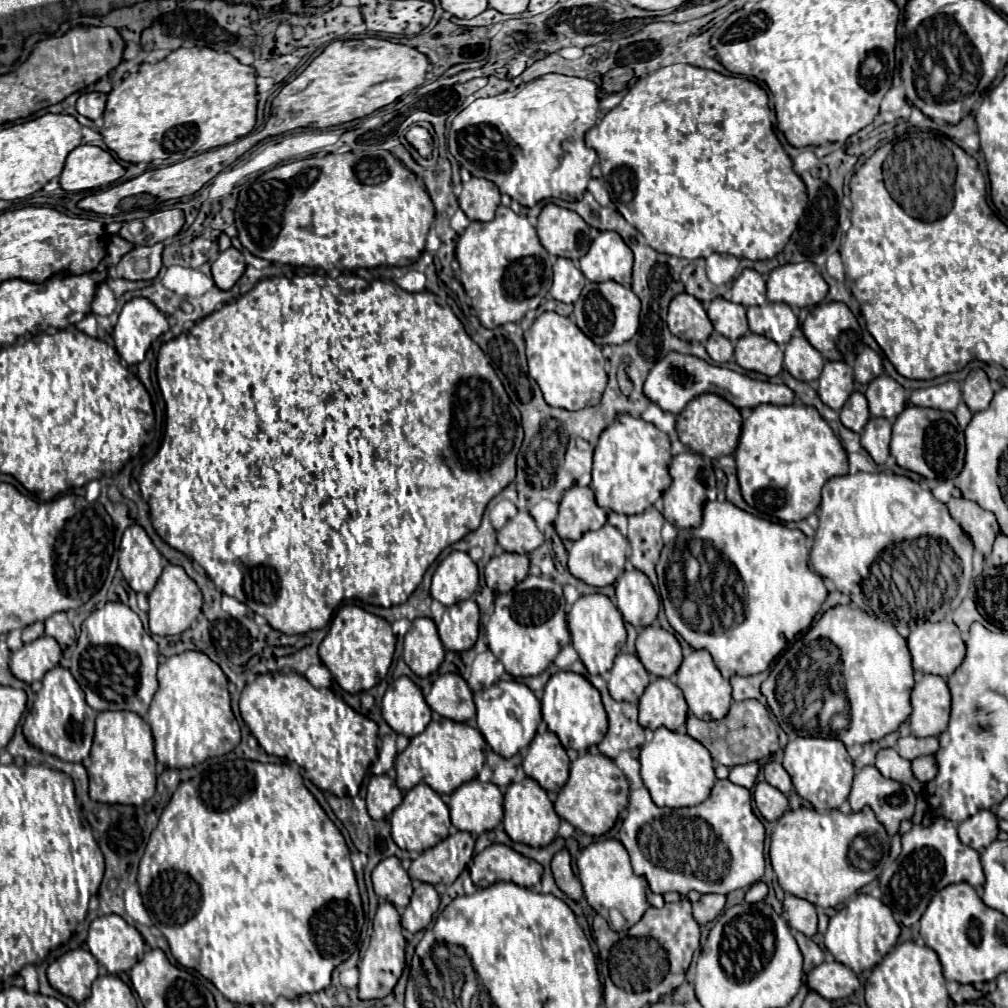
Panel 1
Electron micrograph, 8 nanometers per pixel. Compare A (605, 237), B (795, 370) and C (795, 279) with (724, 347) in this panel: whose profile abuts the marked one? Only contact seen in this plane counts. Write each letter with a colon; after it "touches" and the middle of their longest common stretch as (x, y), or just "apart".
A: apart
B: apart
C: apart

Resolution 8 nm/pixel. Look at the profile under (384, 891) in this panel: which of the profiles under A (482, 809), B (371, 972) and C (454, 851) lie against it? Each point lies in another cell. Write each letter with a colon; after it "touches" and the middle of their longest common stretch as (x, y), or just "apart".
A: apart
B: touches (392, 904)
C: touches (409, 876)

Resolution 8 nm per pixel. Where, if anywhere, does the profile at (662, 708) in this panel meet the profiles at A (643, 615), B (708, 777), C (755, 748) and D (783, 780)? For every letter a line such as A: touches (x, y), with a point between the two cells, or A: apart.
A: apart
B: touches (668, 729)
C: touches (685, 721)
D: apart

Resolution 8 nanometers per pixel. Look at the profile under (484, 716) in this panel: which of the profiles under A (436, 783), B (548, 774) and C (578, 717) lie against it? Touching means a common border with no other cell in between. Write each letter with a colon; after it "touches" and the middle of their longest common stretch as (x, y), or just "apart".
A: touches (481, 734)
B: touches (532, 740)
C: touches (541, 712)

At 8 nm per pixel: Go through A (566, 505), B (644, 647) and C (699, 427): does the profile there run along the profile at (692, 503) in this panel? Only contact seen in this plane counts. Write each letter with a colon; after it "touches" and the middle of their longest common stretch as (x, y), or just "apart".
A: apart
B: apart
C: touches (698, 453)

